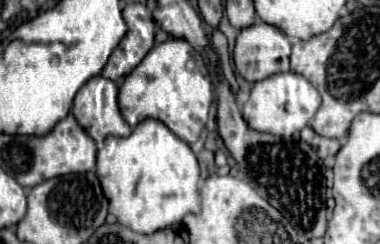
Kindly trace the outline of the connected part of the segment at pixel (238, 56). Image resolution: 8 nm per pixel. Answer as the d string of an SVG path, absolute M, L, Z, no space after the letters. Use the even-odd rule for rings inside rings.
M256 22L244 30L240 30L234 46L234 64L242 78L248 82L264 80L276 72L288 72L290 70L290 40L288 36L278 30L276 26Z

